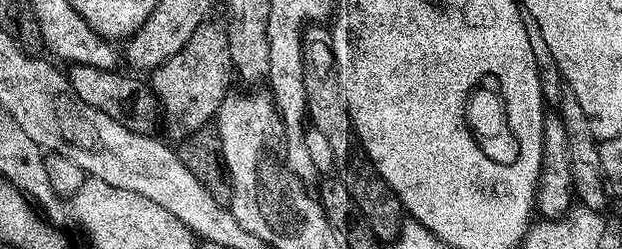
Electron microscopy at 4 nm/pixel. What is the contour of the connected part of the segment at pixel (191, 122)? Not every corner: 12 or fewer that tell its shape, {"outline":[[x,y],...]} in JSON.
{"outline":[[204,24],[149,74],[175,140],[208,125],[235,65]]}

